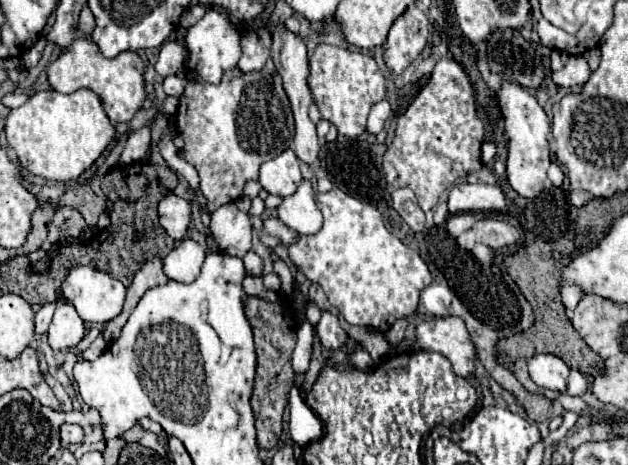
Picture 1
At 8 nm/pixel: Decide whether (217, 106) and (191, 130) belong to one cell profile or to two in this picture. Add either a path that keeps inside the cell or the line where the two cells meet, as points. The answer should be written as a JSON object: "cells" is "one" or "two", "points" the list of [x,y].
{"cells":"one","points":[[195,118]]}

